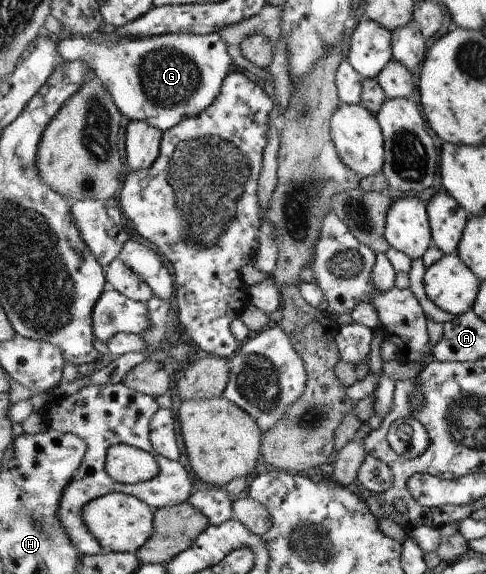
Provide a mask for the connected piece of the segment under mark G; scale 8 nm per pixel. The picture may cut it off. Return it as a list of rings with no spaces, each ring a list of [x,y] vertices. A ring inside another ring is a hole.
[[[107,28],[95,36],[62,36],[59,53],[64,60],[89,61],[93,72],[97,73],[105,87],[109,89],[109,93],[117,102],[117,107],[125,113],[127,119],[147,121],[163,132],[173,129],[173,126],[179,124],[185,117],[193,117],[204,112],[220,95],[225,77],[236,69],[219,32],[207,35],[174,33],[159,37],[129,37],[119,41],[113,41],[109,34],[110,30]]]

